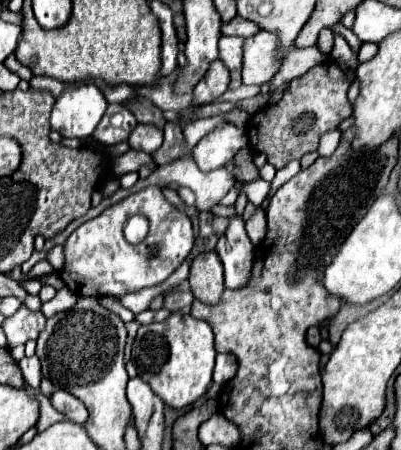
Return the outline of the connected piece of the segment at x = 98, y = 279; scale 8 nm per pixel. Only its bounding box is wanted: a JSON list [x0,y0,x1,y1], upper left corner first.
[61,186,195,296]

